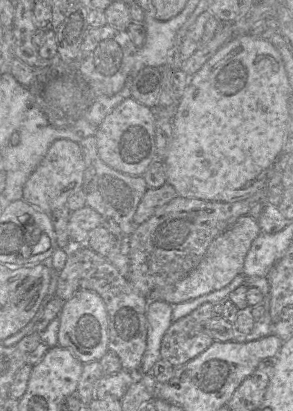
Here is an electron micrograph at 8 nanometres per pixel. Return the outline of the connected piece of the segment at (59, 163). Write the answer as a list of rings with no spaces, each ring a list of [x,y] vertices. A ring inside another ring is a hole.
[[[69,139],[54,141],[45,157],[23,187],[23,200],[49,214],[67,204],[69,197],[83,188],[85,162],[79,143]]]

